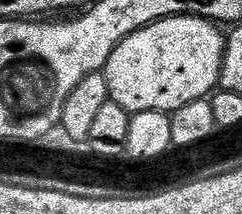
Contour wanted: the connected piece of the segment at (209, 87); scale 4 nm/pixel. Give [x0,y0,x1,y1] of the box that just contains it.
[104,16,225,114]

